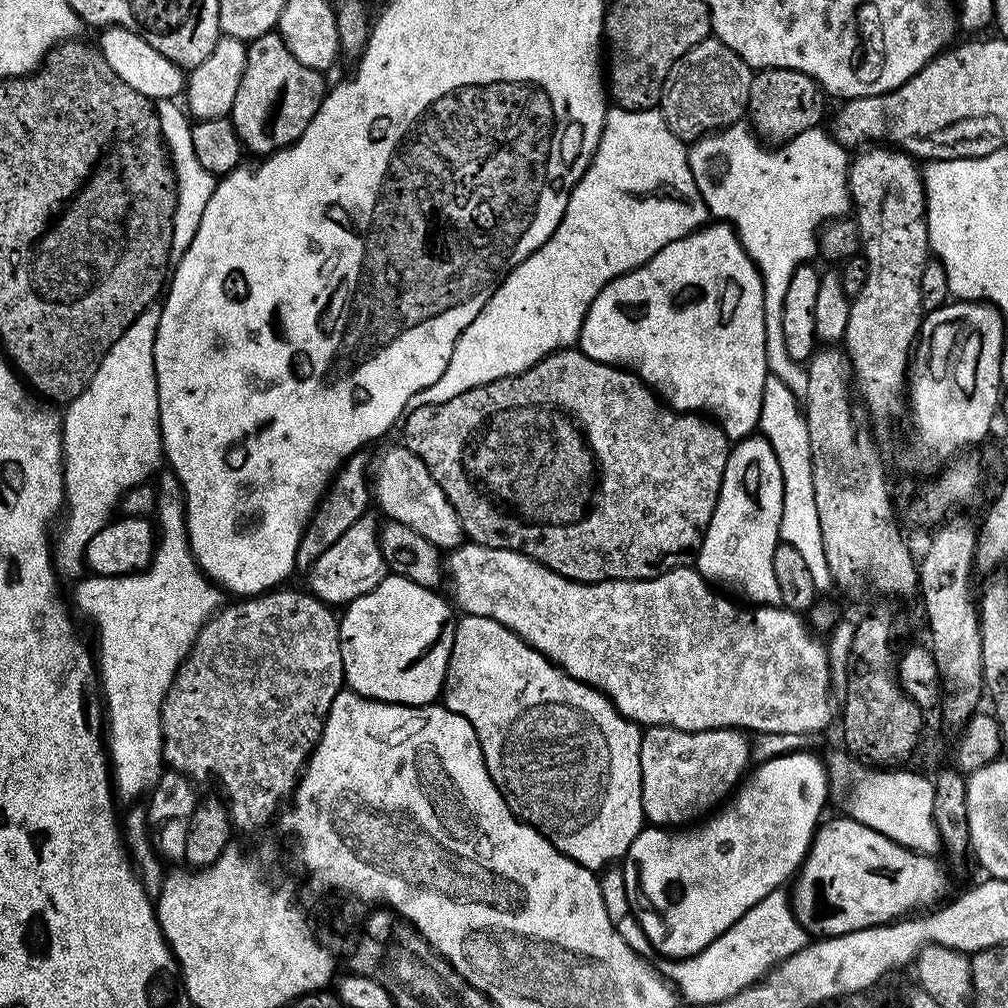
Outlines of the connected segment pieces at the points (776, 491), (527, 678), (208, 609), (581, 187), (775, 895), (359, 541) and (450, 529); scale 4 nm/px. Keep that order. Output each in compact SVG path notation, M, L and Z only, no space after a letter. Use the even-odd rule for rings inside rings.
M759 434L735 441L722 474L716 509L694 561L696 571L713 585L725 584L729 593L745 596L749 605L779 605L774 558L776 545L781 543L783 497L782 466L778 466L778 454L774 454L770 442Z
M464 614L456 621L454 646L450 650L450 662L444 675L442 703L454 714L462 714L462 718L466 718L470 726L474 726L474 734L482 746L486 770L490 770L490 778L504 795L504 800L510 806L512 813L524 823L532 825L537 832L541 832L562 855L569 856L574 862L587 868L604 870L613 863L611 860L619 861L628 853L634 838L638 838L640 829L646 824L642 810L642 766L640 765L642 728L635 720L627 720L603 692L565 674L542 653L530 647L521 636L514 634L506 626L494 622L494 618Z
M169 468L157 471L154 478L157 490L157 508L154 515L158 543L155 545L152 561L142 572L131 572L128 576L93 576L79 581L76 588L76 608L84 616L92 616L96 632L100 635L98 648L98 684L104 687L102 704L108 707L106 720L106 751L110 757L110 775L115 791L121 801L135 801L135 796L143 797L155 788L165 767L164 733L160 730L160 712L164 709L164 699L172 685L172 679L180 669L196 635L205 623L216 615L221 607L222 592L205 576L192 556L188 544L188 526L185 522L185 500L177 475Z
M615 106L609 107L596 152L592 156L590 166L582 174L582 178L574 186L574 190L570 194L562 222L558 222L558 230L554 230L554 234L550 234L547 242L538 250L534 250L534 254L530 254L530 258L526 258L518 266L514 266L514 270L510 270L510 274L494 290L494 294L488 299L486 306L482 306L478 318L474 318L474 322L470 322L470 326L466 326L466 330L456 340L454 354L450 354L450 362L446 366L446 370L442 370L442 378L438 378L438 382L434 382L434 386L426 386L426 390L414 394L414 398L410 398L408 408L421 408L427 404L441 404L471 388L489 384L498 378L516 376L519 372L525 372L527 368L534 366L543 356L548 356L552 352L559 352L562 348L575 345L580 339L580 327L584 324L588 308L594 302L597 294L611 280L616 280L620 276L626 275L627 272L633 272L635 268L642 267L658 250L670 246L670 242L674 242L690 232L696 232L699 228L705 227L709 220L708 207L694 182L694 174L688 165L688 148L685 141L679 140L666 126L664 115L655 108L642 110L641 112L631 112Z
M777 890L766 894L766 898L746 910L734 926L693 956L661 959L658 964L660 975L683 999L685 996L692 1004L708 1006L714 1006L719 1000L728 1000L743 988L763 980L776 965L802 950L810 940L809 933L796 921L789 897L782 893Z
M371 514L359 516L318 559L307 569L307 591L317 596L329 606L347 606L352 600L357 600L362 594L374 590L389 575L388 563L384 561L384 555L380 549L380 528Z
M396 442L393 448L384 448L377 454L370 466L370 488L374 500L380 503L388 520L402 522L402 526L410 526L417 534L422 534L434 547L441 550L459 548L465 539L464 527L460 524L454 506L450 506L450 498L442 490L438 482L426 470L426 462L418 458L416 453Z

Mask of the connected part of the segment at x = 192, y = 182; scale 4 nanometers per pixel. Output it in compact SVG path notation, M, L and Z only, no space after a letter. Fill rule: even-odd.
M175 99L155 101L156 113L160 119L160 129L164 135L164 145L168 148L168 158L172 161L172 173L176 176L176 209L172 219L172 250L179 254L185 252L198 230L198 222L202 222L202 210L206 210L206 202L214 194L218 183L217 177L206 169L202 168L202 163L198 162L198 155L194 152L194 141L191 138L193 121L183 107L176 105Z

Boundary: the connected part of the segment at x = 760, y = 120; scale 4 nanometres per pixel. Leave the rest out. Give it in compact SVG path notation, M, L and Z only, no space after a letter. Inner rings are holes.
M761 68L750 82L746 116L752 131L761 141L772 146L783 146L798 134L802 134L806 128L821 123L820 115L824 112L824 99L826 96L820 85L798 70Z

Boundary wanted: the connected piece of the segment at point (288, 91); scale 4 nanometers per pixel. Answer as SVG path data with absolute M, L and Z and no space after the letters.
M279 31L262 34L247 45L246 70L242 70L242 82L238 82L238 94L234 94L234 106L230 121L239 143L257 152L257 157L271 156L282 148L289 148L310 126L318 106L326 95L324 72L310 66L302 66L286 46Z

